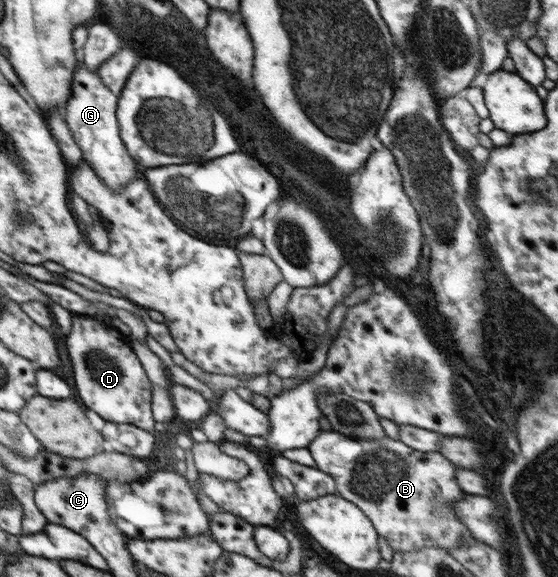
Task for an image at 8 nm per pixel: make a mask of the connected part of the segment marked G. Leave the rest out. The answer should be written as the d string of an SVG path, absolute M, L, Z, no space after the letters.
M81 62L74 69L72 78L73 91L70 100L65 103L65 121L82 151L83 160L91 166L107 188L119 190L125 184L136 180L140 170L136 169L135 160L128 154L120 136L116 116L118 96L103 85L98 72L86 69Z

